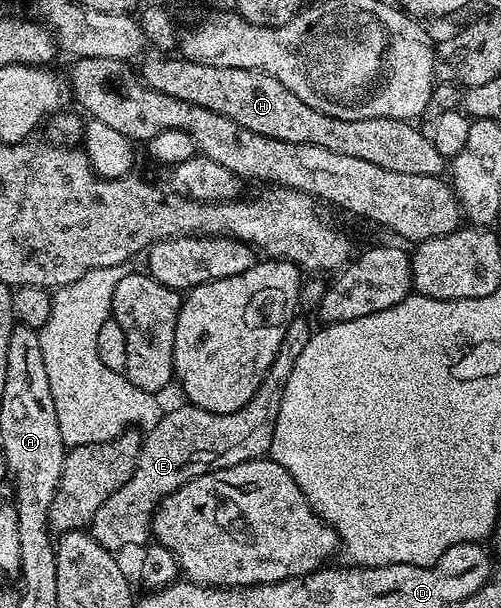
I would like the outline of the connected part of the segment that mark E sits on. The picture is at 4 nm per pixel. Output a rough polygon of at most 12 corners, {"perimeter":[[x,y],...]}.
{"perimeter":[[291,320],[257,393],[233,413],[188,405],[142,436],[133,477],[89,534],[146,544],[169,493],[264,458],[293,361],[313,327]]}

